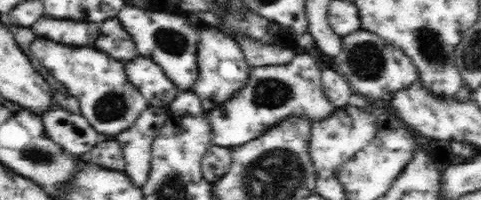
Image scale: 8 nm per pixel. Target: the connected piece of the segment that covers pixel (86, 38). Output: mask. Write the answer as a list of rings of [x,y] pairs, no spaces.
[[[39,19],[31,29],[37,37],[45,37],[55,43],[65,43],[65,45],[75,45],[75,47],[93,47],[95,39],[99,37],[99,25],[83,23],[83,21]]]

